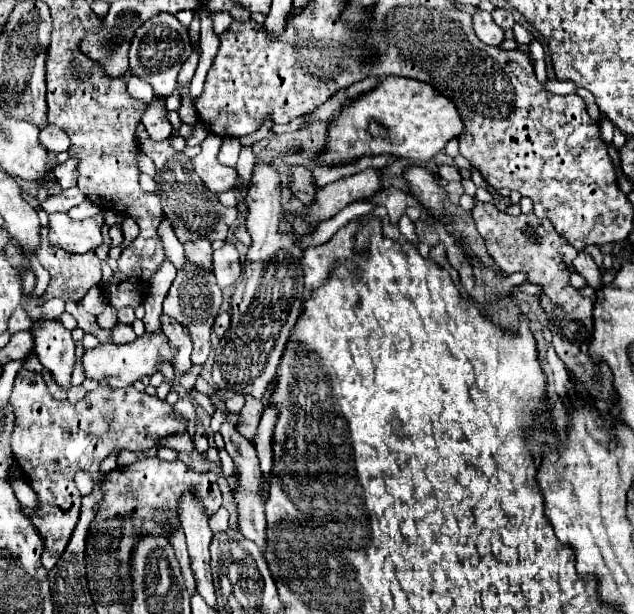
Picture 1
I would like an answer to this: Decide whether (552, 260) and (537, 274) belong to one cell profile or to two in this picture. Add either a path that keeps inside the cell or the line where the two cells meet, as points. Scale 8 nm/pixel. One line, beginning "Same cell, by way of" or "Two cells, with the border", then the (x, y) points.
Same cell, by way of (542, 265)

